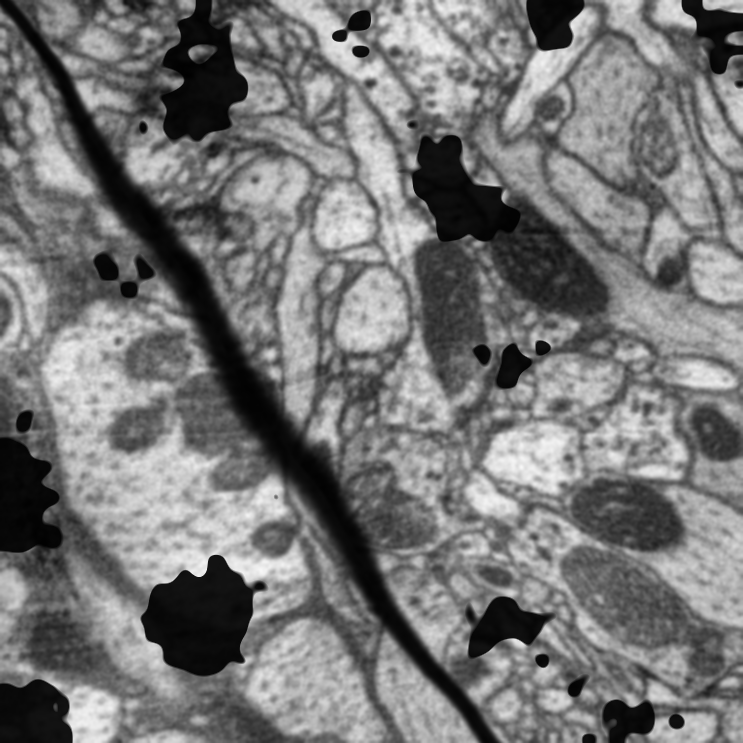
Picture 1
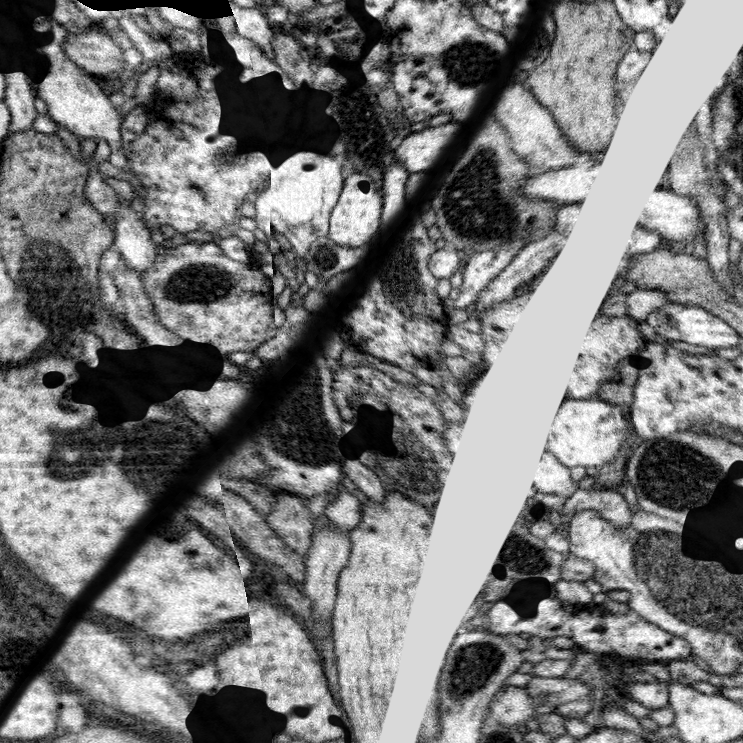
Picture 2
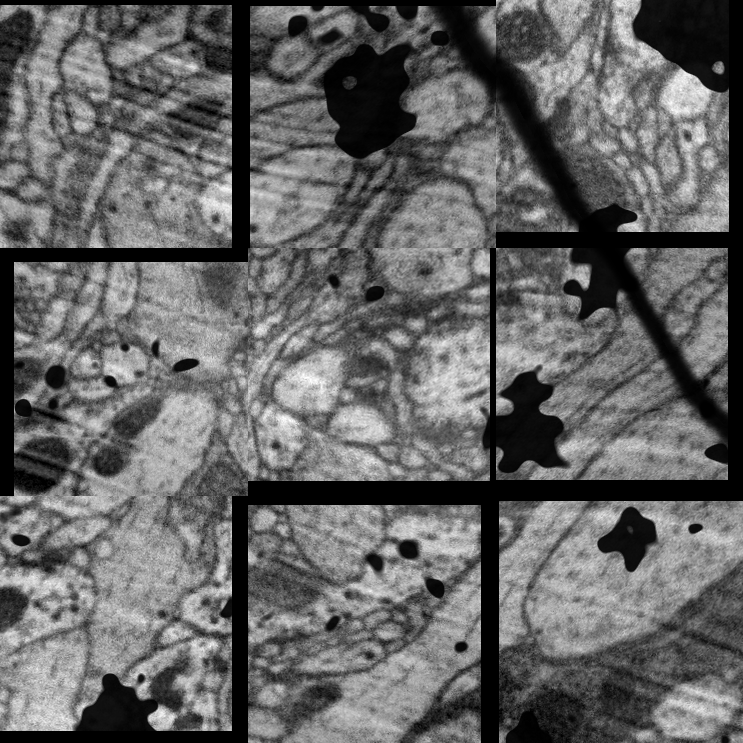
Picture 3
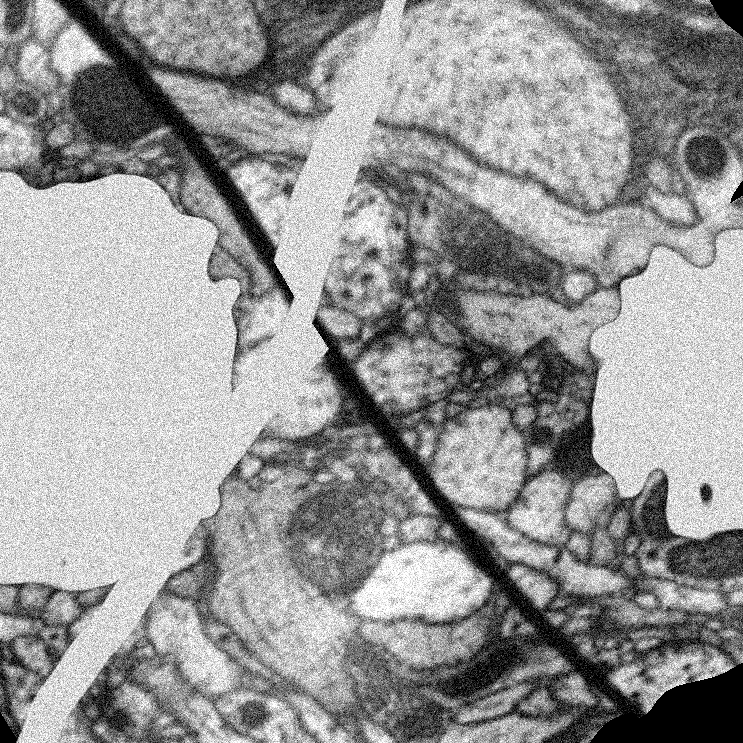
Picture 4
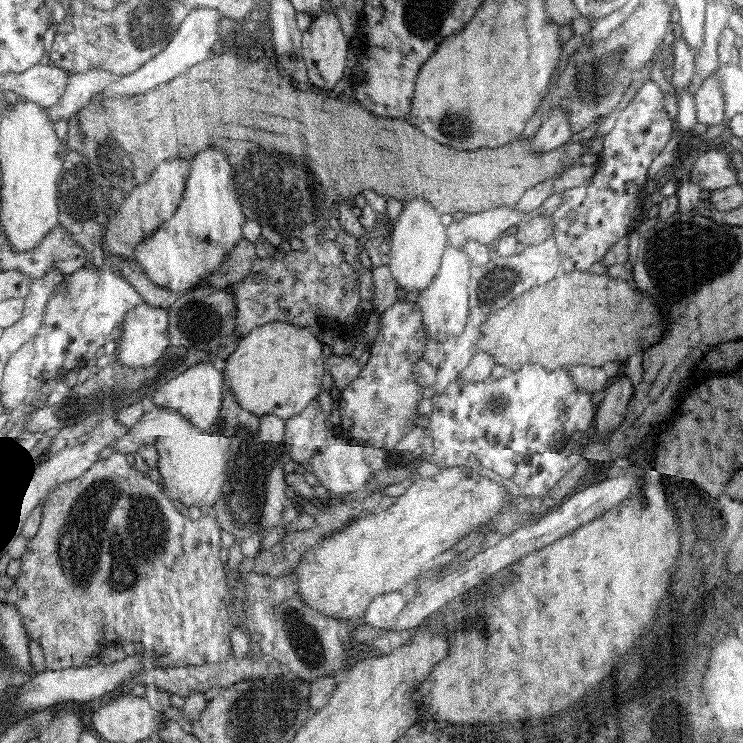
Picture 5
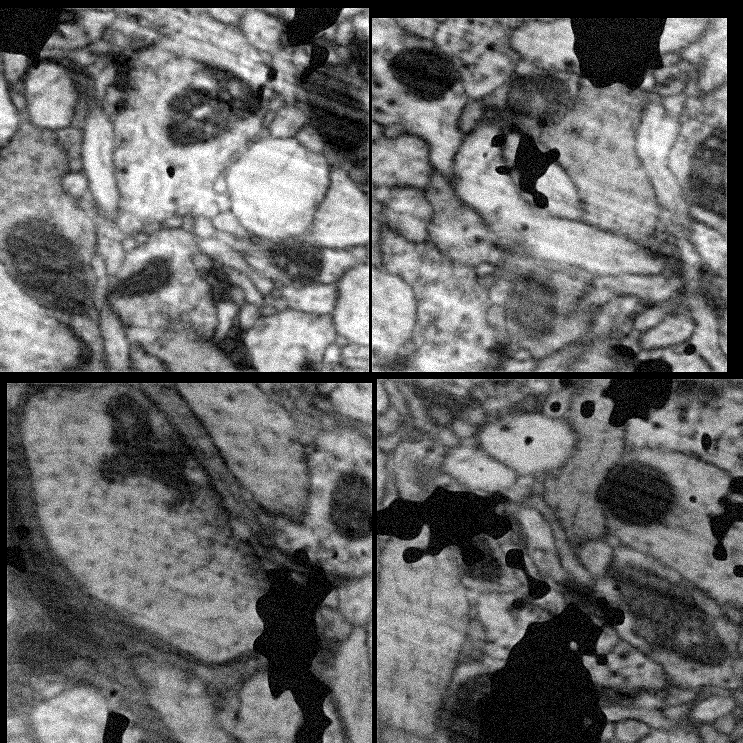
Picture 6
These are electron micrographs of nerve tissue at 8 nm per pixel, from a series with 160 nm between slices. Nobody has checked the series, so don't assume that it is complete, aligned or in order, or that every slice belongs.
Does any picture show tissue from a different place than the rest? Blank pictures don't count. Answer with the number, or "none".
none

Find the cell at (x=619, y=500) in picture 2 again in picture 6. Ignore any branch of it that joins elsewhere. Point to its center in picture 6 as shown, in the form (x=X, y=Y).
(x=596, y=556)

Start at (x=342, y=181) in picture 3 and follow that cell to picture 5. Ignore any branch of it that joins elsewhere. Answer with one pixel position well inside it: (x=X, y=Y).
(x=190, y=244)

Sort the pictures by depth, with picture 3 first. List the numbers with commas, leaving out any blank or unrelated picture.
3, 4, 5, 6, 2, 1

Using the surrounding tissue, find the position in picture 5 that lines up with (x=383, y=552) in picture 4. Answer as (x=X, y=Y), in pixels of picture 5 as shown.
(x=246, y=227)

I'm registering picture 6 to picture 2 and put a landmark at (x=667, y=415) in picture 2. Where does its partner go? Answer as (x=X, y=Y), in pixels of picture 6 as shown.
(x=652, y=442)

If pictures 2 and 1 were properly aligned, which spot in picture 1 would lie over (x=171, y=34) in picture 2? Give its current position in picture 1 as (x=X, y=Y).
(x=147, y=5)

